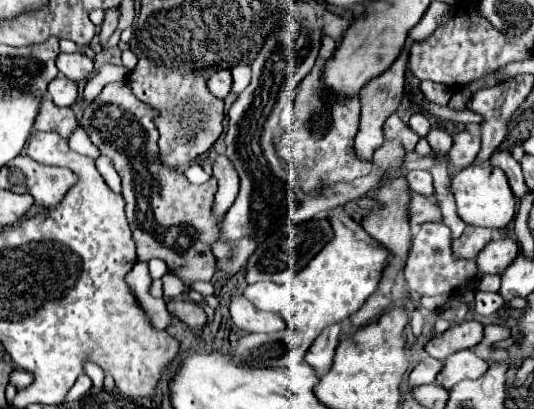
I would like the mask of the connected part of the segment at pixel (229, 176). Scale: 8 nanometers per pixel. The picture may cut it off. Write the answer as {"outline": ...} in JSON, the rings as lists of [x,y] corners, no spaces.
{"outline":[[[219,153],[217,161],[213,165],[213,177],[219,183],[219,189],[217,189],[215,201],[213,201],[213,215],[217,217],[217,227],[221,229],[223,217],[239,193],[239,177],[223,153]]]}

